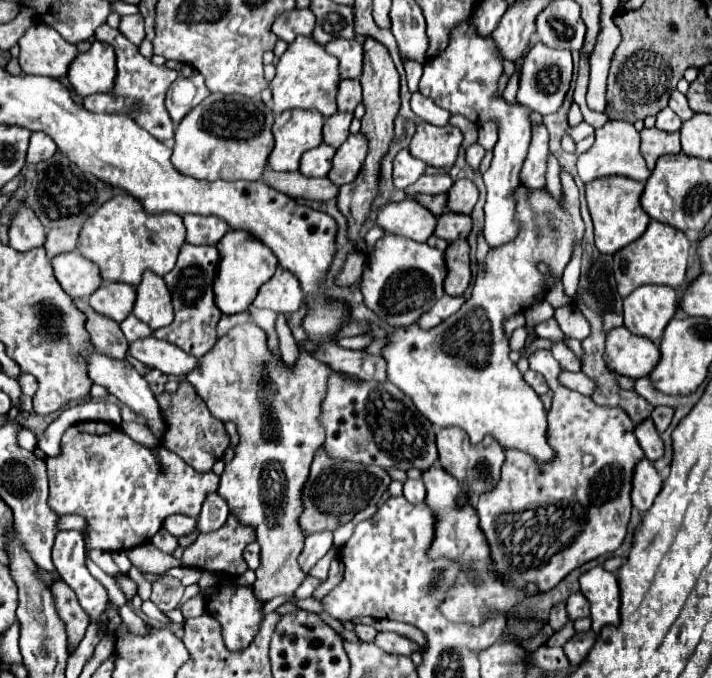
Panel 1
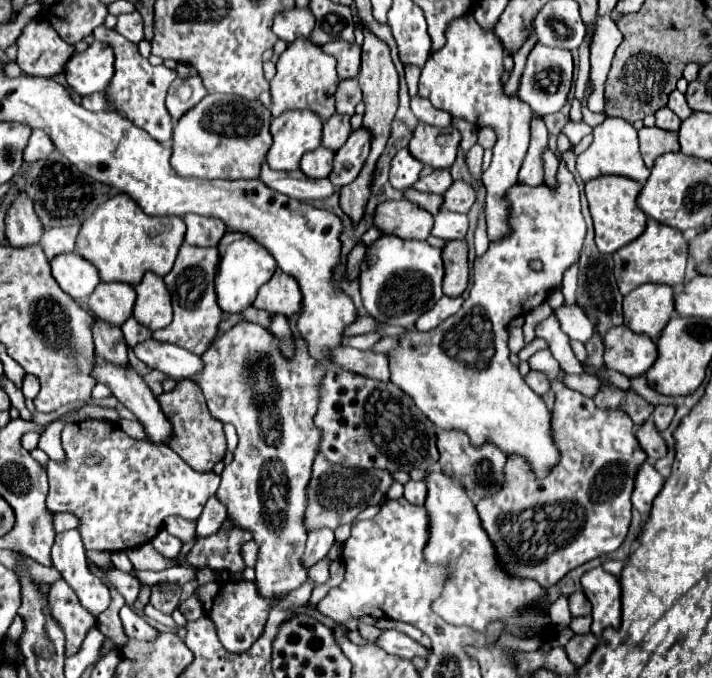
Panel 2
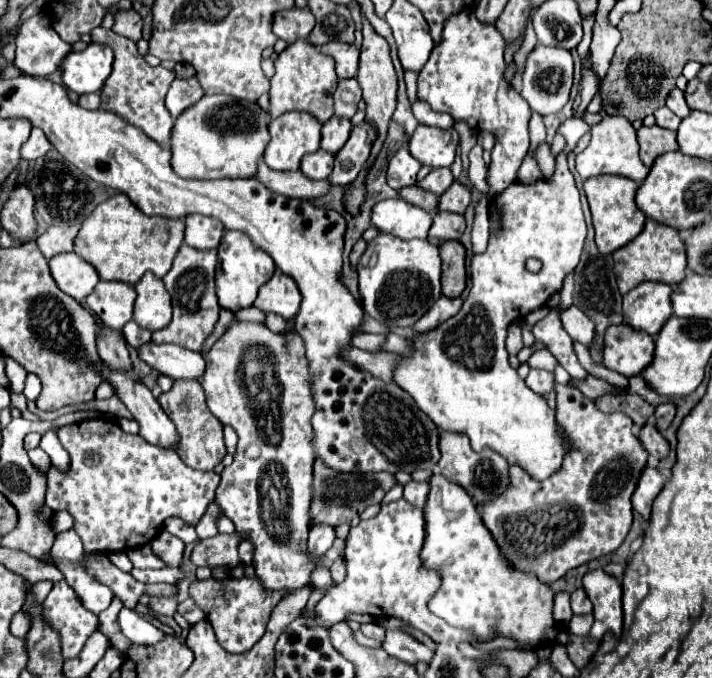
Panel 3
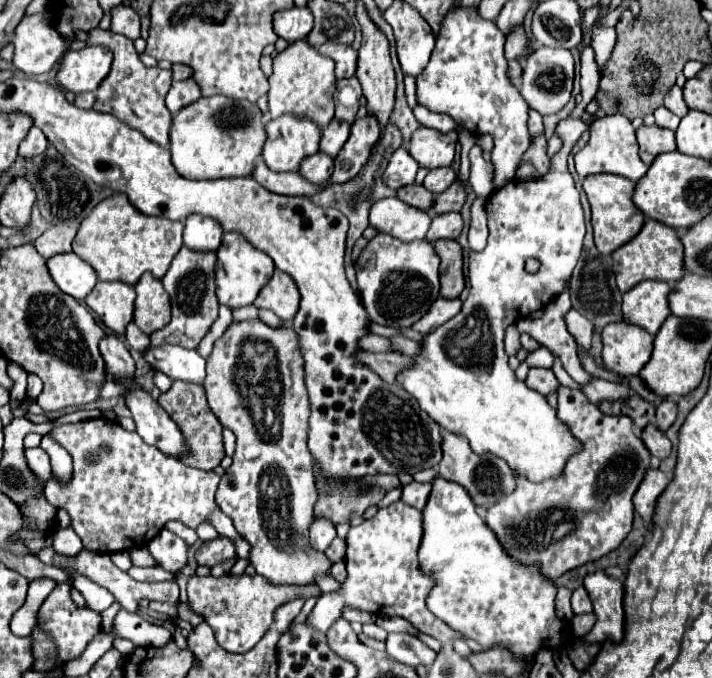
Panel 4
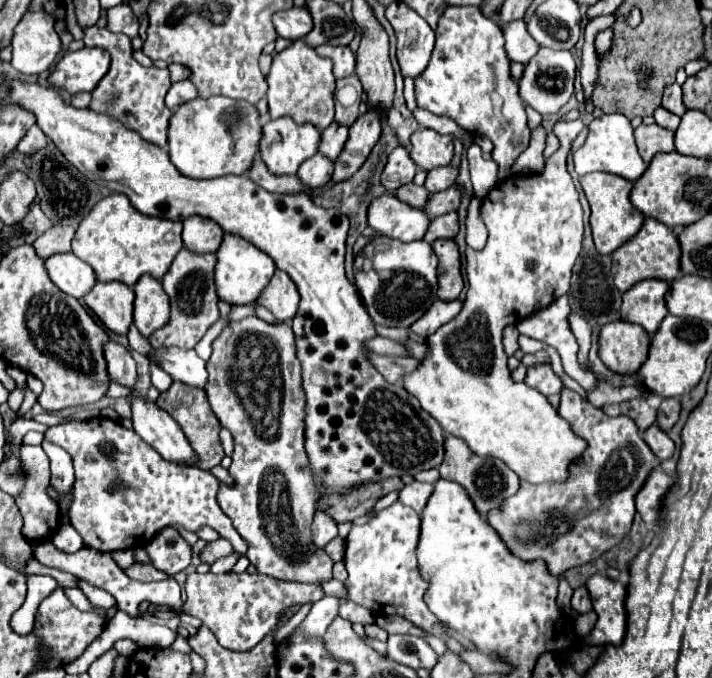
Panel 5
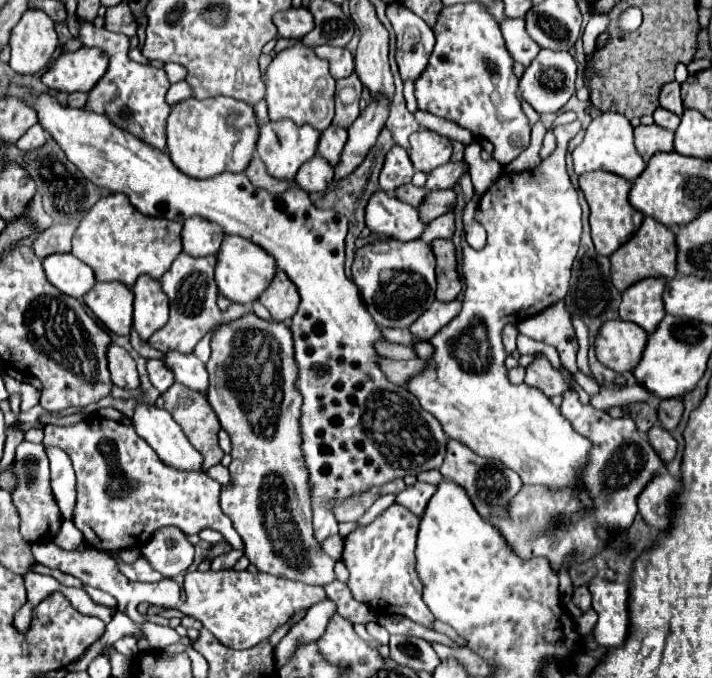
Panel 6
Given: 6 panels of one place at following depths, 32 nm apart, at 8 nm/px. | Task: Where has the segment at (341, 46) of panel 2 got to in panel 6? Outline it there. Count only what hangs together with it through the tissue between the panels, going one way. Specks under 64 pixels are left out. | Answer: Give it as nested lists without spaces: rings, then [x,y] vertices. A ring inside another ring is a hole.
[[[318,46],[316,56],[330,62],[330,72],[334,78],[346,78],[354,72],[354,56],[348,48],[334,48],[334,46]]]

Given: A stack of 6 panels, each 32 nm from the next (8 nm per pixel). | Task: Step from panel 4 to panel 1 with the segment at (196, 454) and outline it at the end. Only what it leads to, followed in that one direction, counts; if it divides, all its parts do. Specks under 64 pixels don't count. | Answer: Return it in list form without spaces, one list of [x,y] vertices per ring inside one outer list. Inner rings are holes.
[[[180,382],[176,394],[156,394],[156,402],[164,412],[164,420],[168,420],[168,432],[164,432],[162,446],[170,452],[176,452],[186,464],[190,464],[198,472],[212,470],[214,462],[220,460],[224,450],[228,448],[230,436],[224,430],[224,422],[210,414],[204,400],[194,392],[194,388],[188,382]]]

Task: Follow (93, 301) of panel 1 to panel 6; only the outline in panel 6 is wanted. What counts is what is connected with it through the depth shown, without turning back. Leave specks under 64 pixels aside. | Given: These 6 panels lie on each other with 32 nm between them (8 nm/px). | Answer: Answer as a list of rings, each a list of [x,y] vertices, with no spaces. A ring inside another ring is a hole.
[[[96,282],[96,286],[84,296],[86,306],[96,314],[96,318],[120,336],[130,334],[132,300],[132,290],[122,282]]]

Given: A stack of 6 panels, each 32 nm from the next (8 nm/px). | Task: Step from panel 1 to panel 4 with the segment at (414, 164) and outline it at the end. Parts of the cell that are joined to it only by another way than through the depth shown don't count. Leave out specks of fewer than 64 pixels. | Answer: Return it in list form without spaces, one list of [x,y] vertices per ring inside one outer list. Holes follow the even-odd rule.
[[[398,148],[388,162],[388,168],[384,172],[384,182],[394,190],[408,186],[408,184],[414,184],[418,168],[420,168],[420,164],[408,154],[408,150]]]

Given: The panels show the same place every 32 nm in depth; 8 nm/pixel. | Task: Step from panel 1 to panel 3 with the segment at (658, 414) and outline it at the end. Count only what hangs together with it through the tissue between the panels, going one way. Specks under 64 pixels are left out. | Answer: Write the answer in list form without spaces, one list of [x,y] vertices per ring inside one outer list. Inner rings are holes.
[[[660,404],[660,406],[656,406],[656,412],[654,412],[656,428],[660,432],[664,432],[670,426],[670,422],[674,420],[674,414],[676,414],[676,406],[674,404]]]

